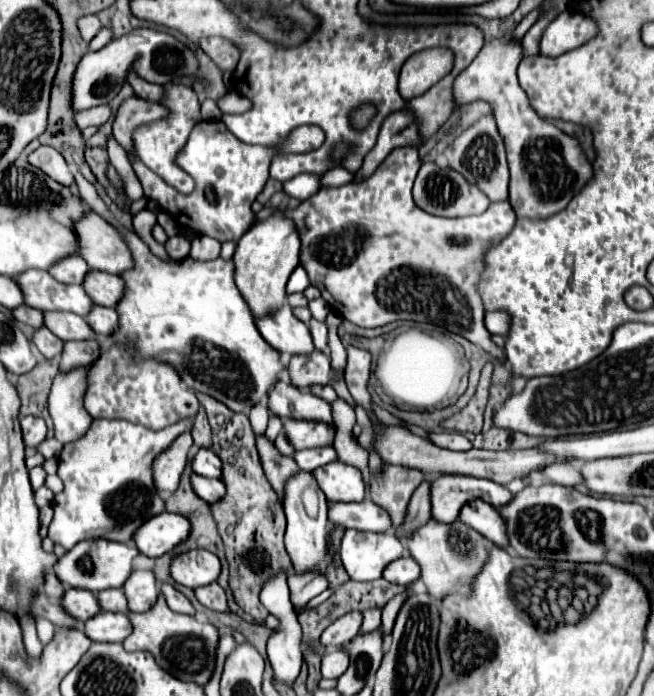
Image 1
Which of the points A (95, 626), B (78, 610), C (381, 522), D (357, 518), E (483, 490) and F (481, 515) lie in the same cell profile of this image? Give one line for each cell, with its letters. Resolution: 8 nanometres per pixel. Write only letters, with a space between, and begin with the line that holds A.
A
B
C D
E
F

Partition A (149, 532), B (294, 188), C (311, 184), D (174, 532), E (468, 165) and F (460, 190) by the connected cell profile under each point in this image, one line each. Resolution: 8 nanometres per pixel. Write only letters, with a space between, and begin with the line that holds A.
A D
B C
E
F

